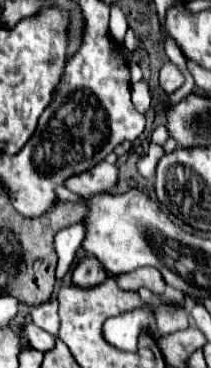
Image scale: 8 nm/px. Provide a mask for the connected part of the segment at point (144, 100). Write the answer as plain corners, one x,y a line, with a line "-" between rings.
145,81
133,85
133,103
135,103
135,107
137,107
141,113
145,113
145,111
149,109
151,97
149,97
149,89
147,89
147,83
145,83

